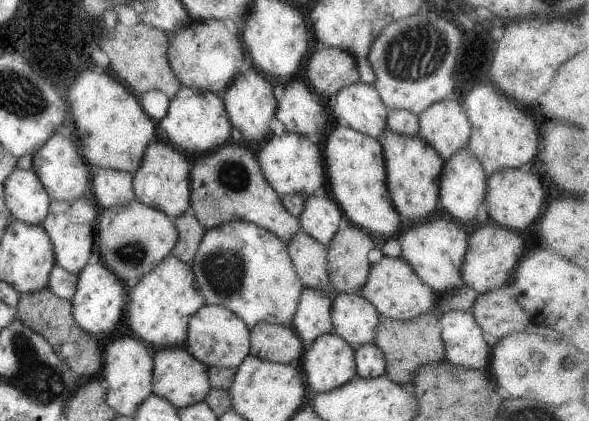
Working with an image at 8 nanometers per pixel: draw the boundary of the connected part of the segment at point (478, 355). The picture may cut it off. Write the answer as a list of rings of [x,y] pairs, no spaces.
[[[449,310],[438,315],[441,338],[444,344],[444,358],[463,368],[484,370],[489,367],[491,347],[483,339],[470,311]]]

